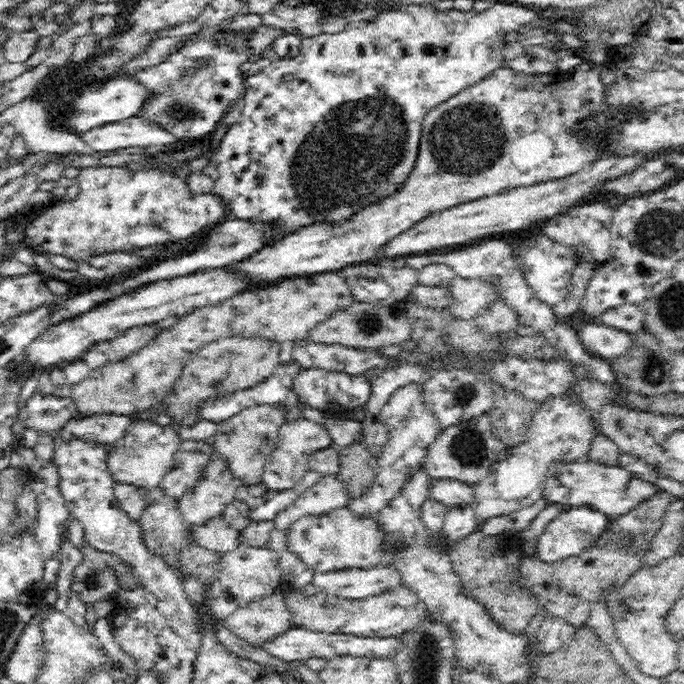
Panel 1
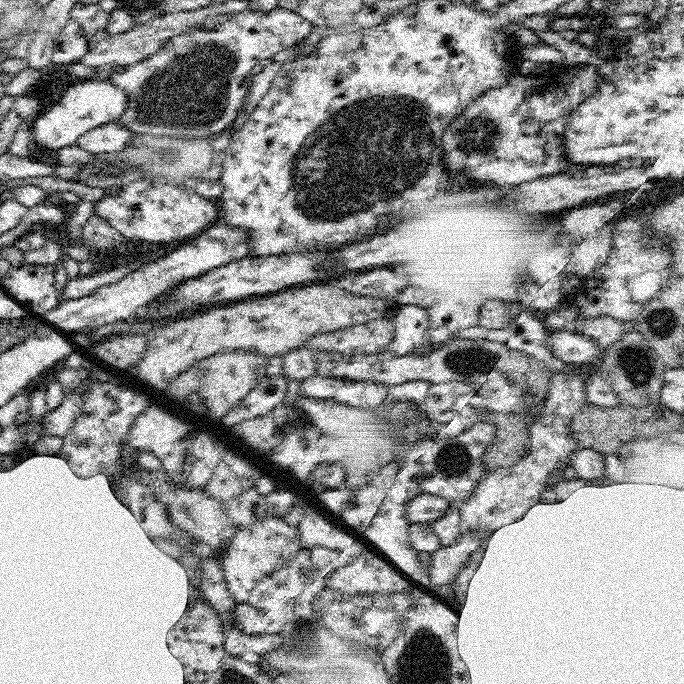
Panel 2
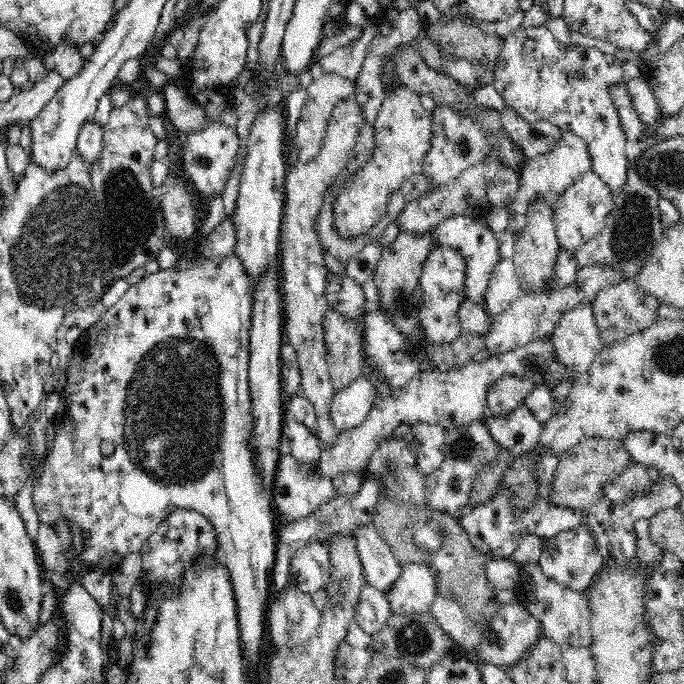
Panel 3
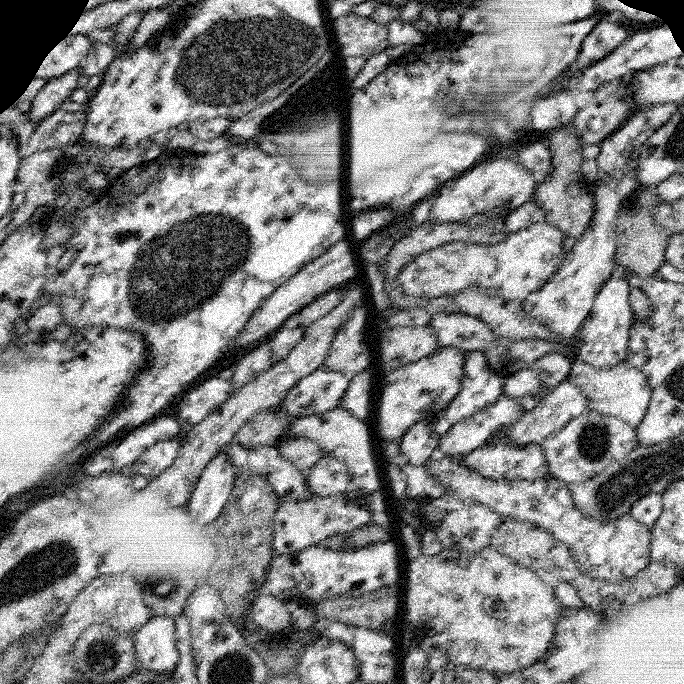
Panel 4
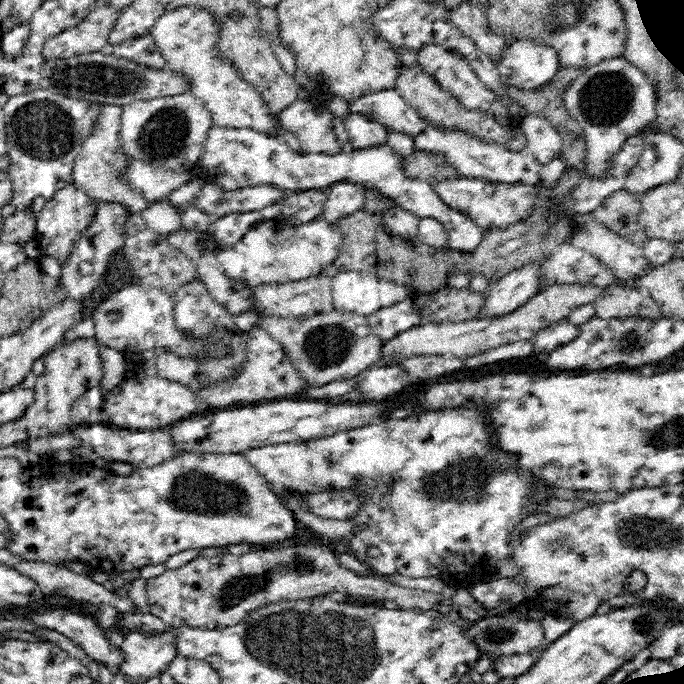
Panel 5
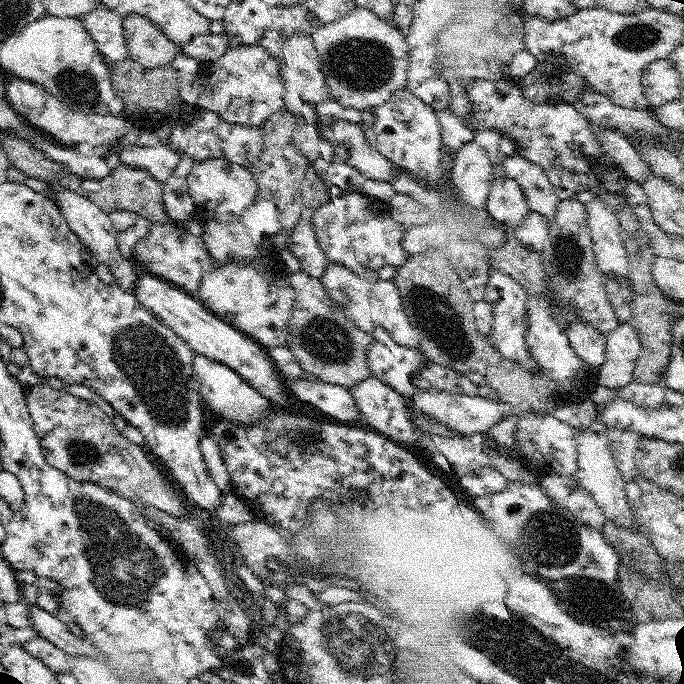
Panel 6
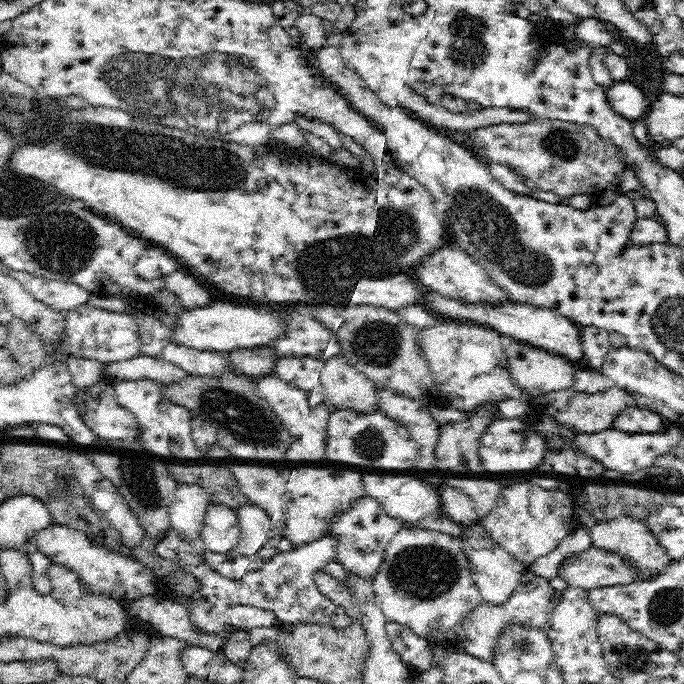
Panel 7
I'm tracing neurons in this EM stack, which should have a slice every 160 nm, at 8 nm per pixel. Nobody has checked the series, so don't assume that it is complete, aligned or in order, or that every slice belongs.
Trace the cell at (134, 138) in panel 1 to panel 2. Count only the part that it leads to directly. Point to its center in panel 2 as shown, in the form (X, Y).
(114, 137)

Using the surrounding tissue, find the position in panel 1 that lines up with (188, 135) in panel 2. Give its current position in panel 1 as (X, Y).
(188, 134)

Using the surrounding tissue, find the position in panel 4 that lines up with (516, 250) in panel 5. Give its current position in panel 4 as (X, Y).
(239, 504)

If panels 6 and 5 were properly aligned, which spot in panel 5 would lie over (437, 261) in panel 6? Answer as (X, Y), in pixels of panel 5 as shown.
(361, 221)

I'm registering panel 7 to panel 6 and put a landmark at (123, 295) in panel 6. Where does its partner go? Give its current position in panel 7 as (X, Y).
(574, 312)

